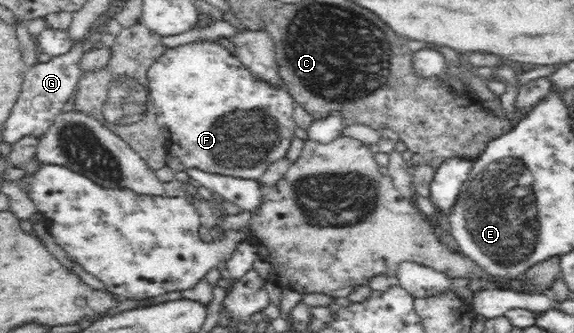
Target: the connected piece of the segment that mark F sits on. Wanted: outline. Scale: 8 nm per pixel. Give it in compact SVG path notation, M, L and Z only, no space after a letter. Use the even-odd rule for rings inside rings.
M201 41L180 45L172 49L168 48L166 53L156 59L150 66L146 74L149 81L148 97L154 102L155 122L161 134L165 137L165 145L169 153L176 155L187 168L198 169L210 174L256 180L258 177L262 177L262 173L264 173L272 163L276 163L278 159L286 157L286 151L288 151L288 147L290 147L290 143L292 143L292 137L296 137L294 135L296 123L293 119L295 99L290 96L285 88L276 88L276 86L272 86L255 78L250 73L250 70L246 69L246 67L240 63L240 60L236 59L228 49L225 49L218 42Z

